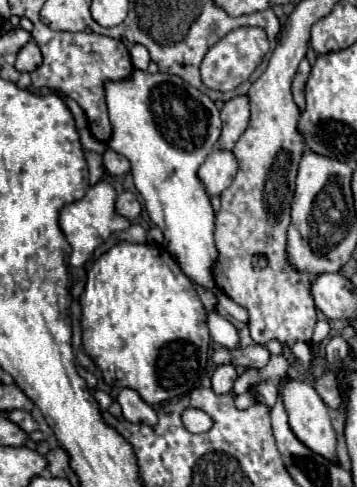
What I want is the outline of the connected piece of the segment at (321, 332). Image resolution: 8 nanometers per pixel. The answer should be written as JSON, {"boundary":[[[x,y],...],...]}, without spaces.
{"boundary":[[[318,320],[312,336],[314,343],[321,343],[323,340],[329,337],[330,326],[326,320]]]}

